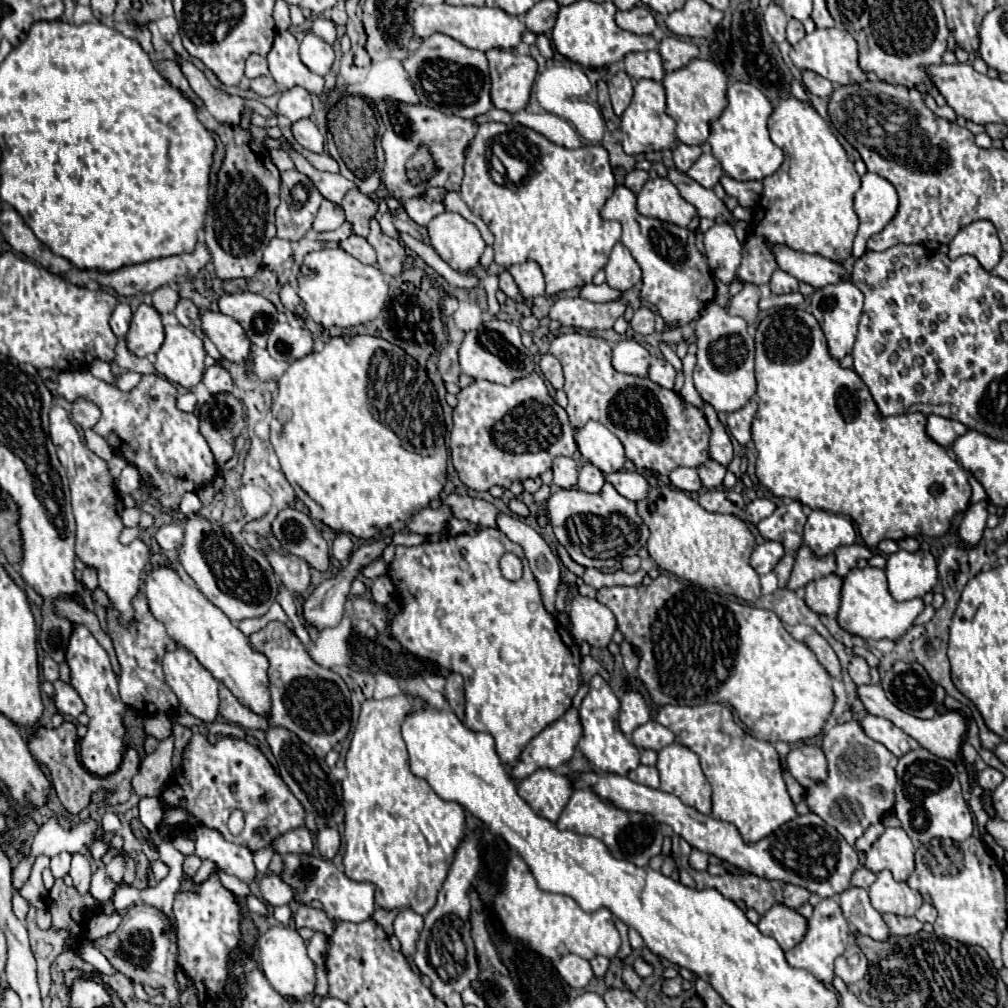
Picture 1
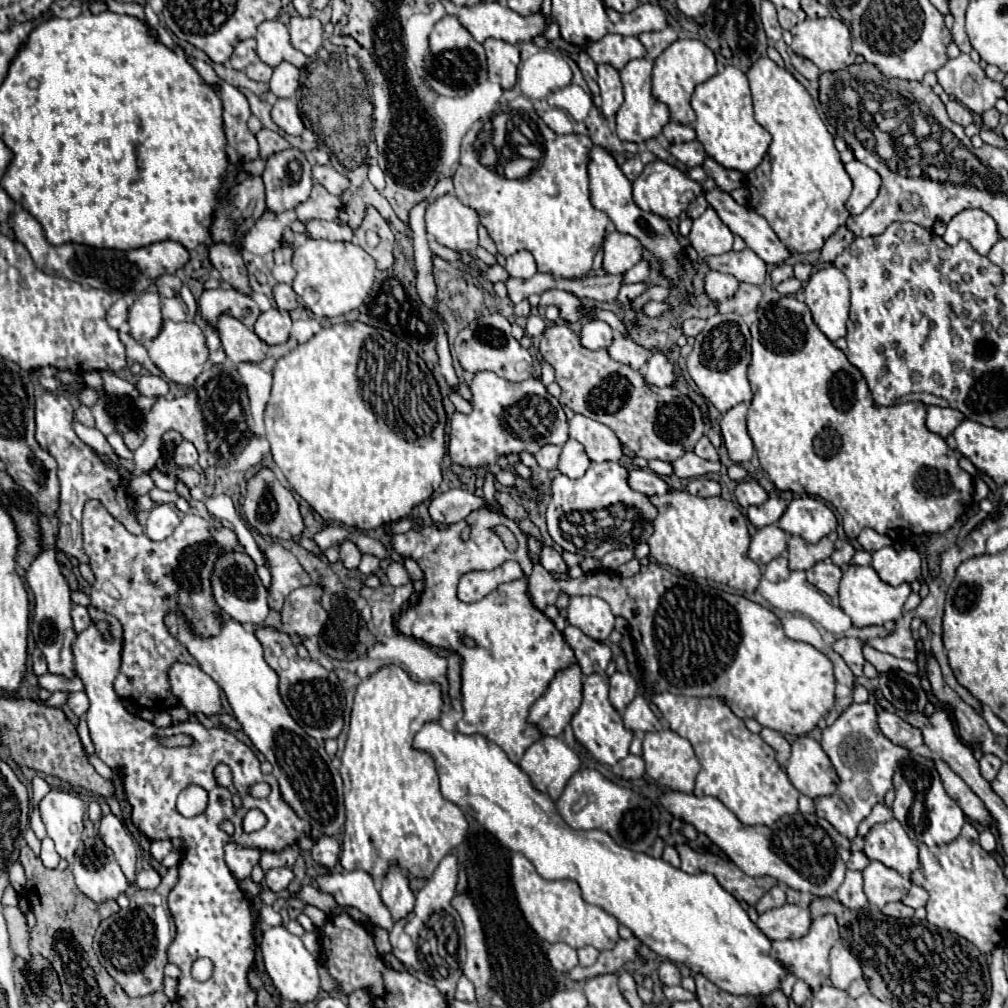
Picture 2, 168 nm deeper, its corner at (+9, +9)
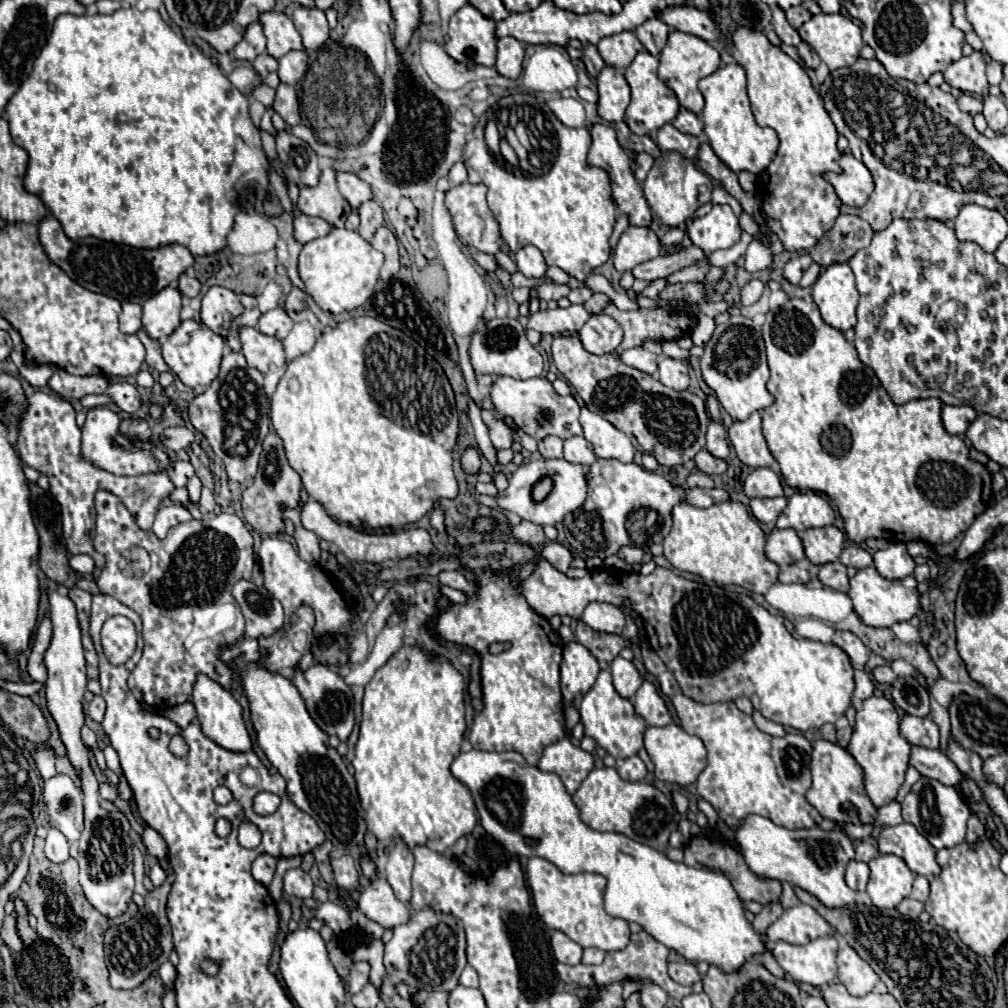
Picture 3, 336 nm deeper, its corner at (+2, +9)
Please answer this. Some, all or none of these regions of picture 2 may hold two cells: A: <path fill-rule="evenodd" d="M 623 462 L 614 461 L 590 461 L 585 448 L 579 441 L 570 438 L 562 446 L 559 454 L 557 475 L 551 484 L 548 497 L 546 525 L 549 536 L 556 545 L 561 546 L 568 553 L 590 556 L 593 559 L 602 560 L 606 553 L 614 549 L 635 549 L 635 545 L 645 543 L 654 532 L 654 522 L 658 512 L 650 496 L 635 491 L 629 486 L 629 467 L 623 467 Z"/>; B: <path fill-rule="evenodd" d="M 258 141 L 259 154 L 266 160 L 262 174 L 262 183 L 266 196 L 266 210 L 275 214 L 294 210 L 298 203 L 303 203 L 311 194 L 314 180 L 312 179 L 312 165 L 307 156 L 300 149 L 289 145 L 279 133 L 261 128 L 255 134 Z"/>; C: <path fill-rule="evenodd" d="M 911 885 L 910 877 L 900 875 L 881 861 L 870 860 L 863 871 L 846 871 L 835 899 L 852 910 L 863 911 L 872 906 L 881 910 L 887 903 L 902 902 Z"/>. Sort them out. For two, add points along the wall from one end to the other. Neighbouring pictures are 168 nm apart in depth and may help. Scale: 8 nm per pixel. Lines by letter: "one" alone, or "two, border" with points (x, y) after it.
A: two, border (591, 461), (581, 476), (571, 478), (566, 474), (560, 474)
B: two, border (290, 147), (273, 152), (266, 160)
C: two, border (862, 871), (863, 892), (870, 906)

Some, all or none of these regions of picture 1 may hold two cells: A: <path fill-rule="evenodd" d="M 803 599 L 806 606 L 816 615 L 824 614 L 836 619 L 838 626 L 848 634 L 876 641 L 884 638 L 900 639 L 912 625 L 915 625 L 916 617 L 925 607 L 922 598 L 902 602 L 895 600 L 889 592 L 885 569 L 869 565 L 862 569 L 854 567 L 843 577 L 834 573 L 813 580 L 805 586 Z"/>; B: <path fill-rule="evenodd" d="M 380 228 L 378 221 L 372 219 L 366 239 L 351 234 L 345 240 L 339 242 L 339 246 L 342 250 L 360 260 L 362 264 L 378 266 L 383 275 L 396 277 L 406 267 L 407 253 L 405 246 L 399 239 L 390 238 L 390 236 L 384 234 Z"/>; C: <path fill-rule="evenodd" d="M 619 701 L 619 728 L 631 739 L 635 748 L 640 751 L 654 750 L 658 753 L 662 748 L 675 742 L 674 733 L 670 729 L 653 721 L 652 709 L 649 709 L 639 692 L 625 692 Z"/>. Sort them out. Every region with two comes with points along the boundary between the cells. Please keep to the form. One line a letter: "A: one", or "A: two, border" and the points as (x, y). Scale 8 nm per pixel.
A: two, border (843, 577), (839, 598), (836, 618)
B: two, border (365, 239), (375, 252), (378, 265)
C: two, border (651, 719), (642, 723), (630, 737)

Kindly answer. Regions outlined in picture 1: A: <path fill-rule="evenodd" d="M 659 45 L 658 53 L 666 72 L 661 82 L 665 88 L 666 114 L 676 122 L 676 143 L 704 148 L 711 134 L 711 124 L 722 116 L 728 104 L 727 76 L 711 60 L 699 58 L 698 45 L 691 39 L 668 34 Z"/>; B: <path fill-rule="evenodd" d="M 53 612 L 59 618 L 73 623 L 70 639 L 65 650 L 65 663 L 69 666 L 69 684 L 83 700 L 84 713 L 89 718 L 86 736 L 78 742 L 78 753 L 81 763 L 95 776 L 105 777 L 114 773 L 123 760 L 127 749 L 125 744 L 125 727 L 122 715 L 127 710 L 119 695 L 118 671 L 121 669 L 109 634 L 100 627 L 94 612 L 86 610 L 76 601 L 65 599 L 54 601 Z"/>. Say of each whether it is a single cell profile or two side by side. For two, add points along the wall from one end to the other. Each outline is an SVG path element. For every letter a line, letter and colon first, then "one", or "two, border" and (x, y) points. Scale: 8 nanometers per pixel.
A: two, border (698, 58), (692, 59), (684, 67), (666, 73)
B: two, border (73, 624), (82, 624), (89, 631), (106, 652), (111, 666), (116, 670)

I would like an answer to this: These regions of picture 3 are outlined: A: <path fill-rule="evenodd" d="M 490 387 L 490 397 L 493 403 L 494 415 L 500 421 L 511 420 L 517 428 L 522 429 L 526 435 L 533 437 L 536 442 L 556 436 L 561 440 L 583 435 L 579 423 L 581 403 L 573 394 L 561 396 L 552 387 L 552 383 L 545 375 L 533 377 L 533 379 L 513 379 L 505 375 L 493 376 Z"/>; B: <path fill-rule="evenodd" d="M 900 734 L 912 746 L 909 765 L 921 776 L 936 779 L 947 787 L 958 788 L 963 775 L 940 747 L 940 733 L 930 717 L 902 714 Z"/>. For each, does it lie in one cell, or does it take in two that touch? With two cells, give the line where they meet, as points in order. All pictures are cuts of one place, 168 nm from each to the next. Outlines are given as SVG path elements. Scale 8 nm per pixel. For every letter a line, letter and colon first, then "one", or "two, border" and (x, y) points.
A: one
B: two, border (912, 746), (923, 745), (928, 748), (939, 748)

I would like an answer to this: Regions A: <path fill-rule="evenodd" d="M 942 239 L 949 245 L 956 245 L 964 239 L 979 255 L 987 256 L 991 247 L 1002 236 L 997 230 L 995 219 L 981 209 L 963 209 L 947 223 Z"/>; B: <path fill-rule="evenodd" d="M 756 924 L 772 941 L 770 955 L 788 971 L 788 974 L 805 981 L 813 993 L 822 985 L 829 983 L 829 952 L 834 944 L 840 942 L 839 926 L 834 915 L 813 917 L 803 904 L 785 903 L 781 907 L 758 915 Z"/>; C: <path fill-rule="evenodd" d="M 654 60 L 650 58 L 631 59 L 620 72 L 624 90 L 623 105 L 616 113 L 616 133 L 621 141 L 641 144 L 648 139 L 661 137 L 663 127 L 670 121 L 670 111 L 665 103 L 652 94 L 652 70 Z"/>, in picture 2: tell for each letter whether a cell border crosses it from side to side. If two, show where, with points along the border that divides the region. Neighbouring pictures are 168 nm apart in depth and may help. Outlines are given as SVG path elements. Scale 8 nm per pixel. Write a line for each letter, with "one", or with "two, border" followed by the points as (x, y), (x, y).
A: one
B: two, border (814, 917), (809, 930), (803, 936), (790, 939), (776, 939), (772, 942)
C: one

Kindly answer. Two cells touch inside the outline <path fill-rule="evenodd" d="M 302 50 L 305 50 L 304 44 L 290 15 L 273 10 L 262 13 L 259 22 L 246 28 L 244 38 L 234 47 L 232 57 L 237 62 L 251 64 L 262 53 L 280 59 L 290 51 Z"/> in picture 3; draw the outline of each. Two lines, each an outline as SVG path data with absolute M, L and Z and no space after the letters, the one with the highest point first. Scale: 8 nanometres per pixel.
M264 12L259 23L267 39L267 53L274 59L280 59L290 51L305 50L300 33L288 13Z
M259 22L252 23L246 28L244 38L236 44L232 57L237 62L253 63L253 60L267 52L267 39Z

